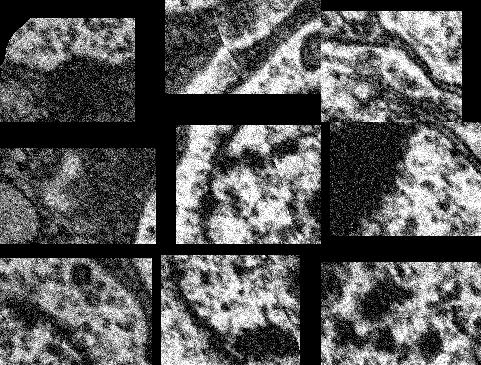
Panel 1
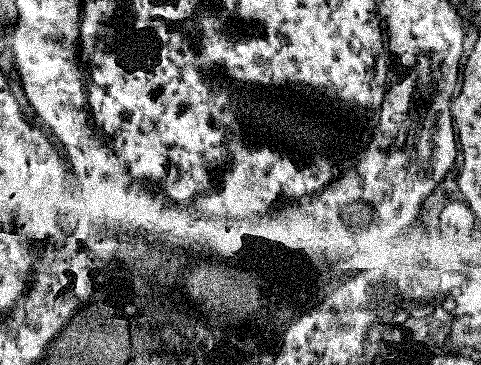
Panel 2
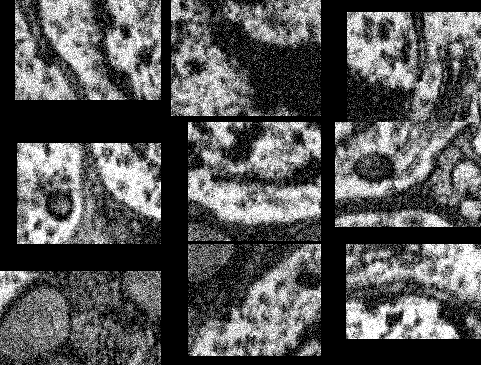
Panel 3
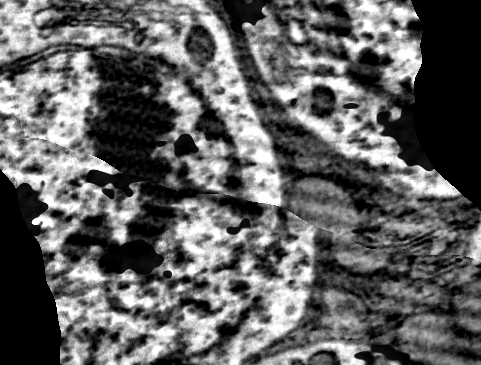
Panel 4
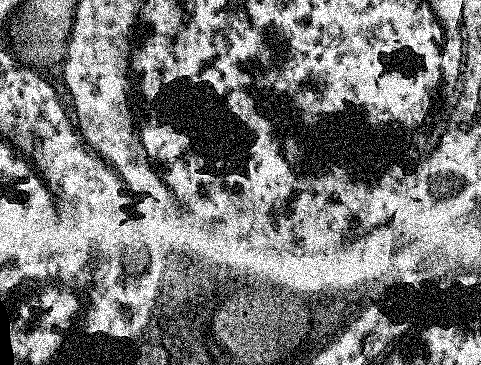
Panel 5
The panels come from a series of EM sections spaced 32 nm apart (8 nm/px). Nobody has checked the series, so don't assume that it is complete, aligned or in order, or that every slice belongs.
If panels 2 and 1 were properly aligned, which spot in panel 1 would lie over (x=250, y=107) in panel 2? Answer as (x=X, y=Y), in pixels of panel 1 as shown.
(x=335, y=217)

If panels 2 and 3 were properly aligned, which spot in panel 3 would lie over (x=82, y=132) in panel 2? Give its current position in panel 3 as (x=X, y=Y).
(x=100, y=72)

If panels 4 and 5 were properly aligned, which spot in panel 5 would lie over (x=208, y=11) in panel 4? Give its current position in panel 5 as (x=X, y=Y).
(x=474, y=199)

